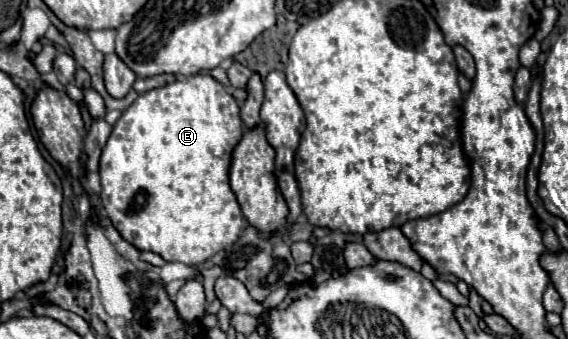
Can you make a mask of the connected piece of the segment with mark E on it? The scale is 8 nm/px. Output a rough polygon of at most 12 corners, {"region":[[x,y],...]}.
{"region":[[209,74],[141,94],[99,160],[135,248],[187,266],[245,224],[239,104]]}

